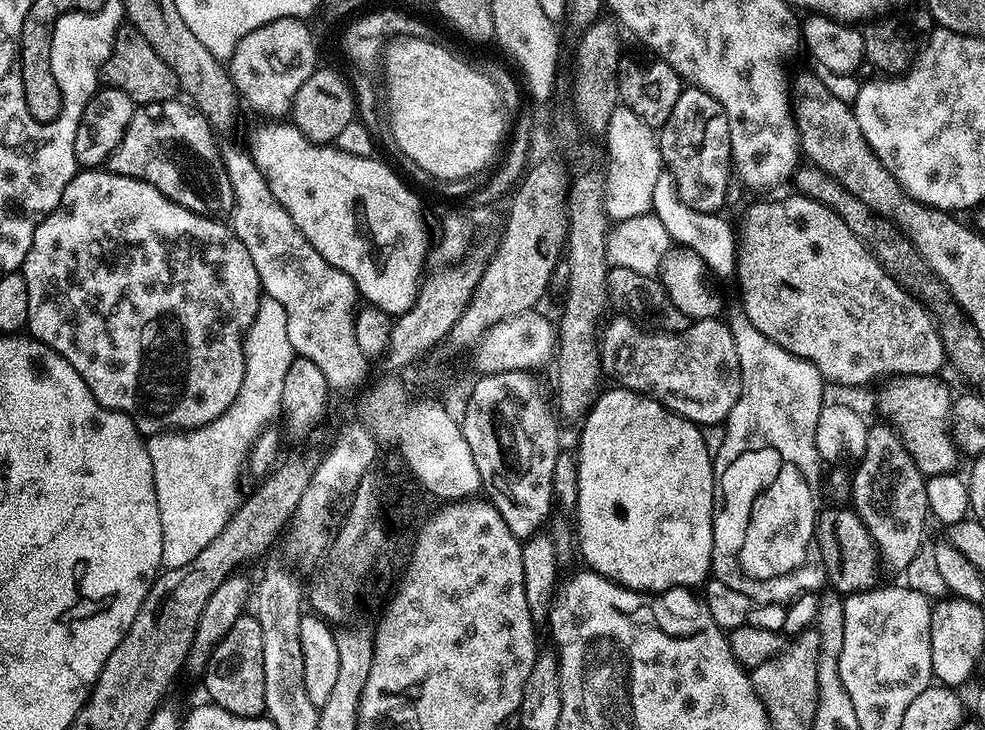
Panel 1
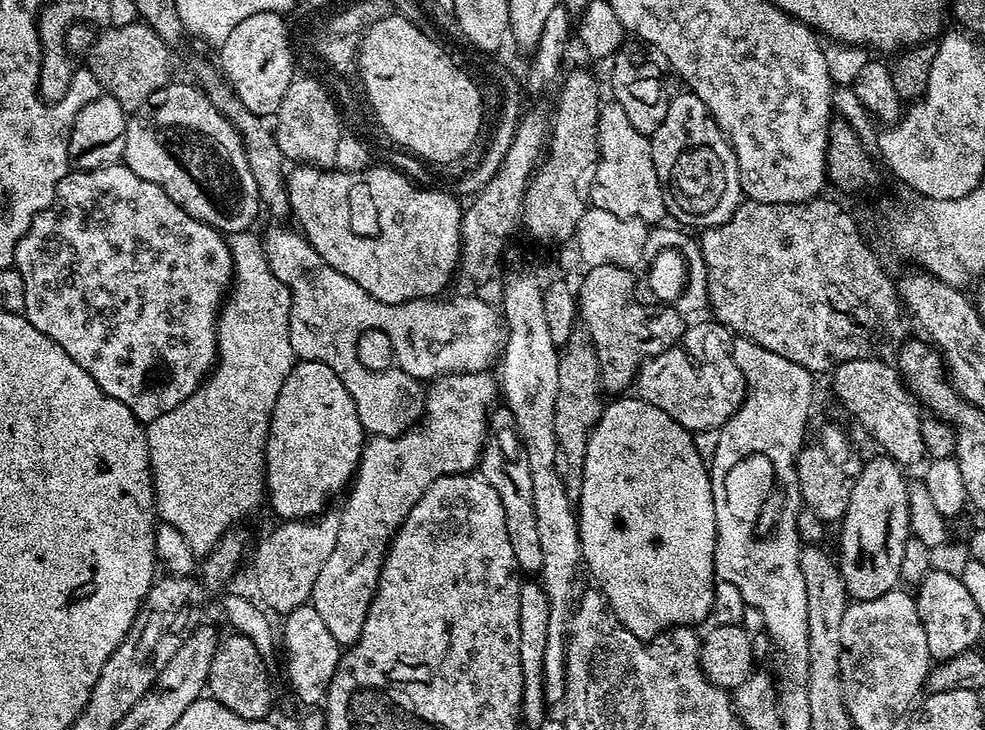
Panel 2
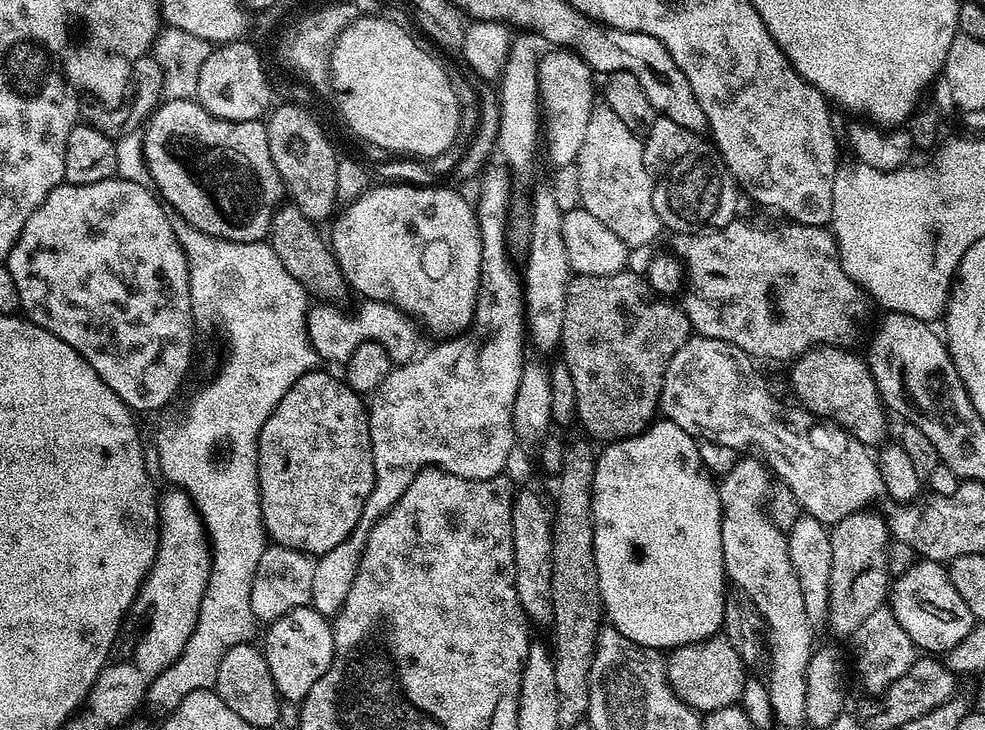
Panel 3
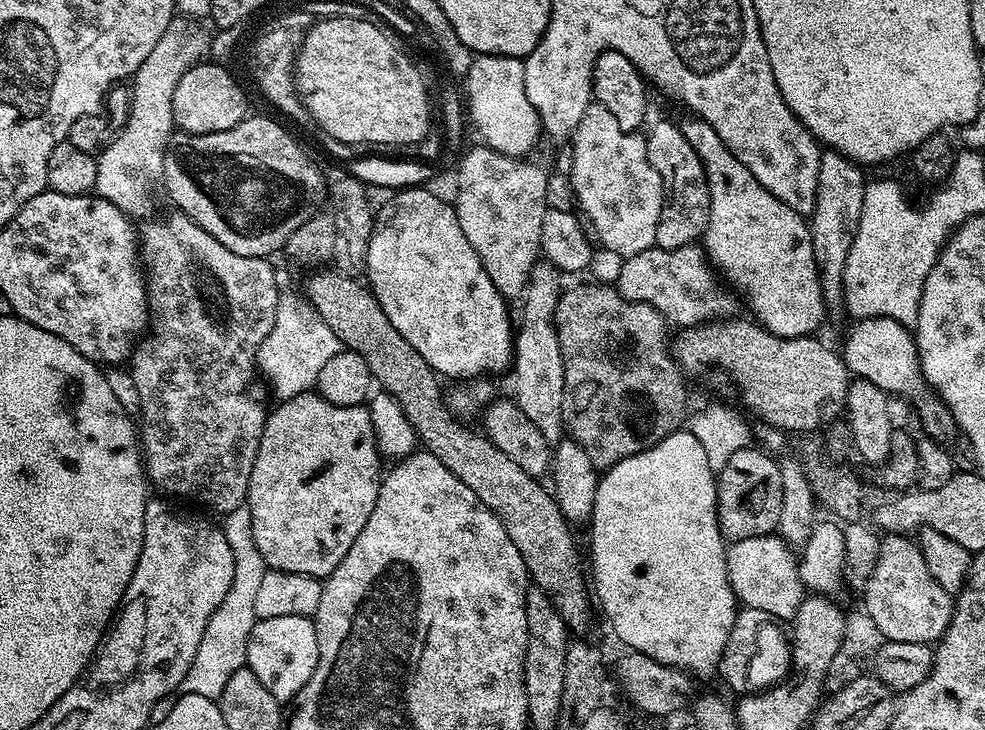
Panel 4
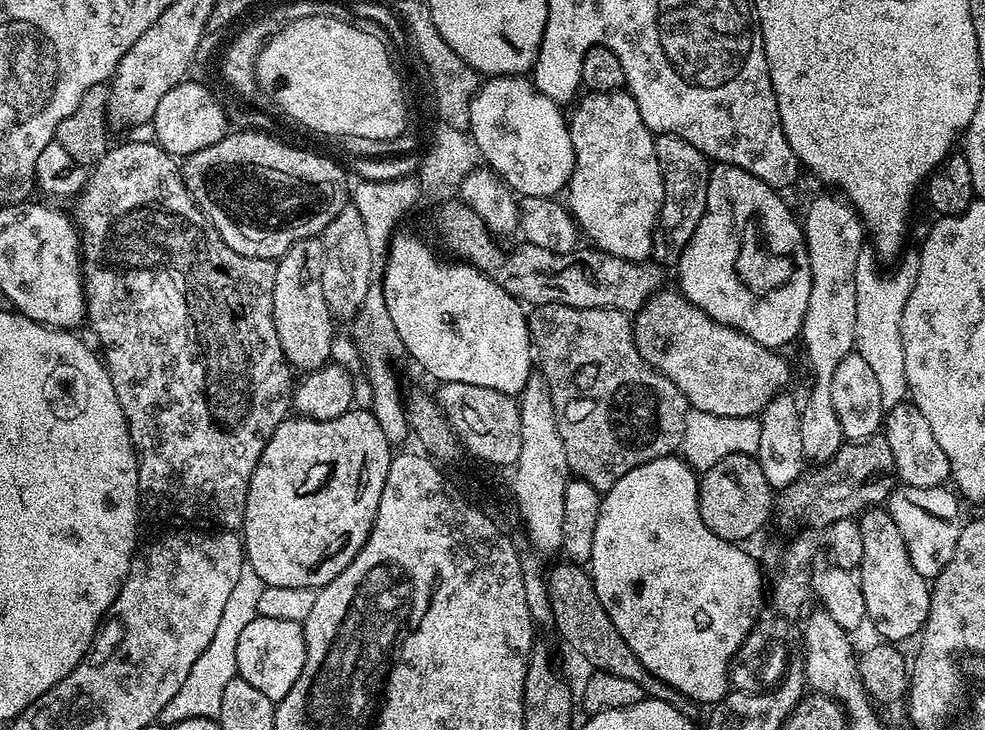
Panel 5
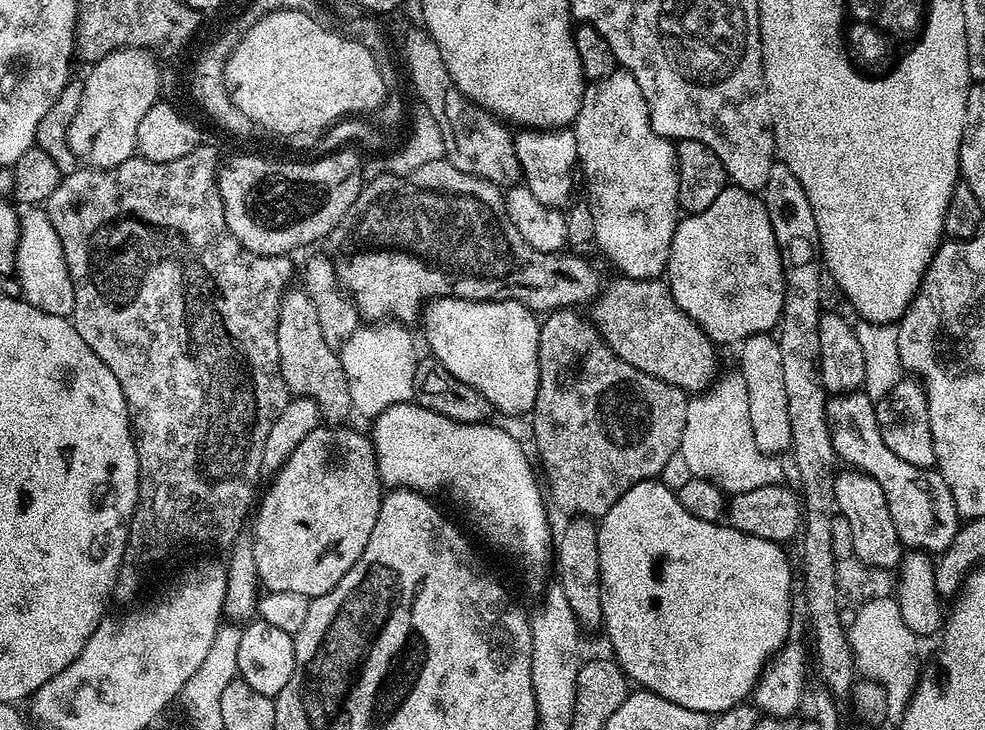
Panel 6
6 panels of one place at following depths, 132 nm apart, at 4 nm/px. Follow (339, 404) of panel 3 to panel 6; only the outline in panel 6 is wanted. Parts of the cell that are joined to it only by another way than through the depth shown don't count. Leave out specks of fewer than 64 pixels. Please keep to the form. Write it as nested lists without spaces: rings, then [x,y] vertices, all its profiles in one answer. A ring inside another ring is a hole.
[[[321,426],[315,428],[298,446],[294,454],[286,458],[279,472],[271,477],[268,489],[263,489],[254,512],[256,525],[250,528],[254,546],[254,566],[258,566],[258,578],[267,591],[285,591],[315,598],[334,590],[338,582],[358,562],[366,542],[370,542],[370,530],[378,522],[378,510],[382,499],[382,485],[376,455],[371,439],[348,426]]]

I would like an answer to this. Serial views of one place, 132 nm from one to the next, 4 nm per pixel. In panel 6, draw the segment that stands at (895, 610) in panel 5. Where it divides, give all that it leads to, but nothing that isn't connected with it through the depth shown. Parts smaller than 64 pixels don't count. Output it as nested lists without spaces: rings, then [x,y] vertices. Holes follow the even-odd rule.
[[[840,470],[834,482],[834,498],[838,515],[850,522],[854,537],[852,555],[872,570],[895,569],[902,557],[902,545],[894,530],[894,522],[890,519],[890,506],[886,506],[886,494],[882,494],[882,486],[878,486],[874,478],[862,471]]]

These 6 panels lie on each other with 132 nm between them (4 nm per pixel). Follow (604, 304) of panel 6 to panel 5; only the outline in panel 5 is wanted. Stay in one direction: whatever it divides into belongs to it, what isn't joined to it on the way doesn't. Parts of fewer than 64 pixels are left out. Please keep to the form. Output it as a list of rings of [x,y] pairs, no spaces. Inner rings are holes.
[[[676,290],[655,292],[640,311],[635,313],[632,333],[638,354],[642,354],[642,358],[646,358],[650,366],[654,366],[654,370],[670,378],[670,382],[674,382],[674,386],[682,390],[689,405],[698,412],[726,418],[759,417],[768,403],[787,389],[784,387],[792,376],[791,366],[780,357],[781,353],[777,349],[762,346],[754,342],[754,338],[710,318],[710,314],[691,304]]]

